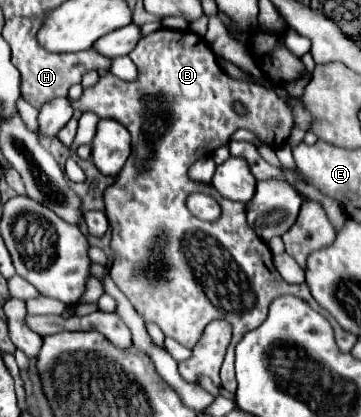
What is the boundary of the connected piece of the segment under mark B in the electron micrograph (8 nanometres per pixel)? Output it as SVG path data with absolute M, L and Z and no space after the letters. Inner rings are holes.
M160 28L160 30L156 30L156 32L148 34L148 36L144 36L144 38L138 42L138 46L132 50L130 58L132 58L132 62L138 66L138 80L136 80L136 82L124 82L124 80L116 78L112 72L108 72L108 74L100 76L100 80L98 80L94 86L86 88L80 100L74 100L74 102L72 102L72 108L74 108L74 110L80 110L80 112L94 112L98 118L112 118L112 120L120 122L122 126L126 126L126 130L132 134L132 156L128 158L124 170L120 172L118 182L114 182L114 184L106 190L106 196L104 196L104 198L106 198L106 216L108 216L110 226L112 226L112 254L114 254L114 264L112 264L112 274L110 274L110 276L112 276L114 284L128 296L128 300L132 302L132 306L136 308L136 312L138 312L144 320L156 322L156 324L162 328L162 332L164 332L166 336L178 340L182 346L186 346L188 349L193 349L194 344L202 338L204 328L210 324L210 320L226 320L226 322L230 322L230 326L232 326L232 340L230 340L230 344L226 350L226 356L224 356L224 362L222 362L222 368L220 368L220 380L222 380L222 386L224 386L228 392L234 394L234 390L236 390L234 346L242 340L242 336L244 336L246 332L258 328L258 326L266 320L266 316L268 316L268 306L272 304L272 300L278 298L278 296L284 296L284 294L294 294L294 296L300 296L302 300L306 300L306 302L308 302L312 308L316 308L318 312L320 312L320 306L318 306L318 302L312 298L312 294L310 294L310 290L308 290L306 284L288 284L288 282L278 274L278 270L276 270L274 264L272 264L272 252L268 250L268 244L266 244L264 240L260 240L260 238L256 236L256 232L254 232L254 230L248 226L248 222L246 222L246 204L242 204L242 202L232 202L232 200L222 198L210 184L196 184L196 182L192 182L192 180L188 178L188 168L190 168L190 164L194 164L196 160L200 160L200 158L212 154L216 148L226 146L226 144L230 142L230 136L232 136L236 130L240 130L240 128L246 128L246 130L250 130L250 132L256 132L258 138L260 138L264 144L268 144L268 146L272 146L272 144L274 144L274 146L280 146L280 144L284 144L284 142L288 140L288 136L290 136L290 132L292 132L292 126L294 126L294 118L292 118L292 112L290 112L290 108L286 106L286 102L284 102L282 98L278 98L272 90L262 88L262 86L252 84L252 82L246 82L246 80L234 80L234 78L230 78L230 76L218 66L218 60L216 60L216 56L214 56L214 52L206 46L206 42L204 42L200 36L196 36L196 34L188 32L188 30L166 30L166 28ZM236 102L240 102L240 104L246 108L246 114L238 114L238 112L234 110L234 104L236 104ZM192 192L210 194L210 196L220 204L222 216L220 216L218 220L214 220L214 222L206 222L206 220L194 218L192 212L186 208L186 198L188 198L188 194L192 194ZM156 254L160 256L160 262L162 262L164 270L150 270L152 258L154 258Z

